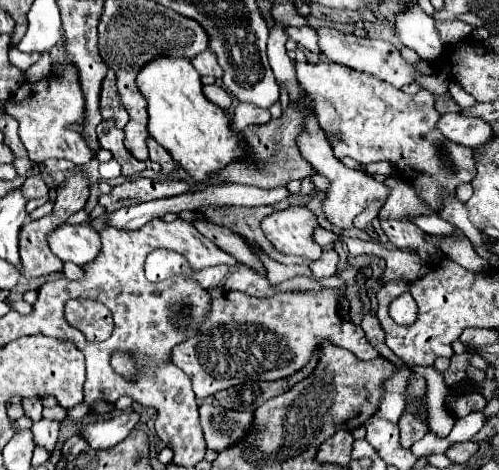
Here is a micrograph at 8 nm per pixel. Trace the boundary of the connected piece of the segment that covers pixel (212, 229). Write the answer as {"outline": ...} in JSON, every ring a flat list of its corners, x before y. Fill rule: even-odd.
{"outline":[[202,221,202,223,194,223,194,227,204,235,208,237,212,243,216,243,222,251,234,255,240,263,246,263,248,267,256,269,256,271,264,271,264,265,260,263,260,259,256,255,250,253,250,249,244,245,244,241,240,239,240,235,232,233,230,229,226,227,220,227,220,225,214,225,210,221]]}

